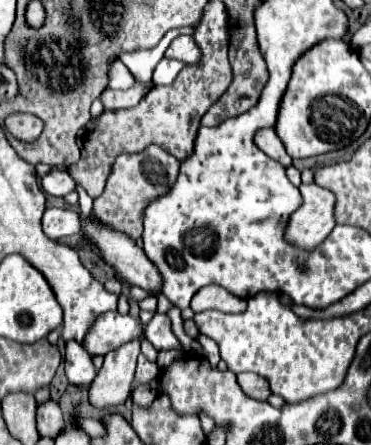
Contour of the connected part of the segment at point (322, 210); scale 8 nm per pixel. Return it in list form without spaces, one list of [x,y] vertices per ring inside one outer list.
[[[301,183],[299,191],[303,195],[303,205],[291,215],[285,235],[297,247],[313,249],[313,245],[319,245],[319,241],[323,241],[337,225],[333,215],[335,195],[315,183]]]

